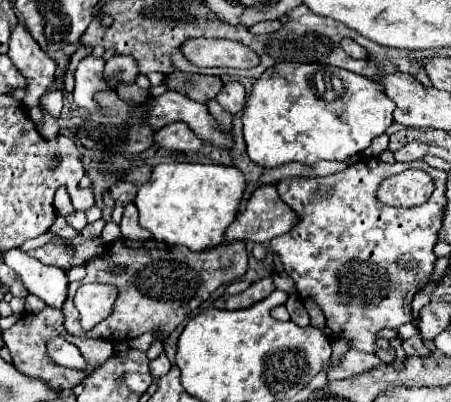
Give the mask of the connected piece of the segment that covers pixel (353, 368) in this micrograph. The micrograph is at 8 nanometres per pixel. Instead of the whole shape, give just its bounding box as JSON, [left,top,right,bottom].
[327,350,383,380]

